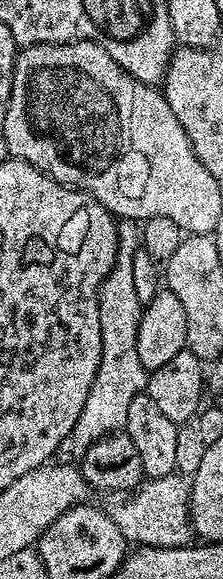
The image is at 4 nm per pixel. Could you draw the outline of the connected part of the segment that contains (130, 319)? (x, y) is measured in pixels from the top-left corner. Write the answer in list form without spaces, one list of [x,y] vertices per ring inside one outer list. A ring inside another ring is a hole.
[[[134,221],[119,222],[116,261],[102,278],[98,290],[102,356],[92,389],[88,389],[88,401],[84,401],[84,409],[80,409],[80,417],[68,440],[69,446],[74,446],[78,453],[87,451],[92,444],[100,441],[100,437],[121,432],[128,421],[128,405],[132,405],[132,397],[143,394],[146,389],[148,372],[144,365],[140,365],[140,353],[136,353],[136,333],[144,304],[137,299],[135,283],[132,282],[132,259],[139,247],[139,224]]]

